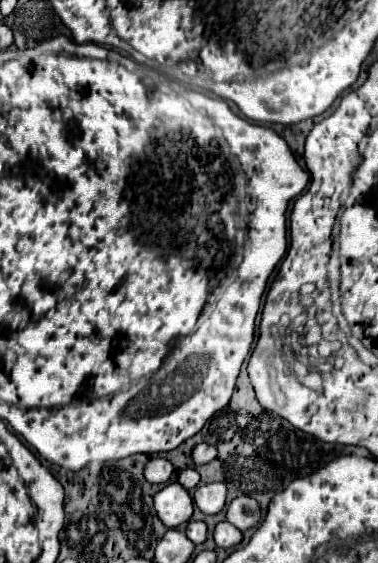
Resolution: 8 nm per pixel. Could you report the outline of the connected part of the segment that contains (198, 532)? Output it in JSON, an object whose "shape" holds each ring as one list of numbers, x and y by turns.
{"shape":[[191,520,185,528,185,534,193,544,203,544,207,540,207,524,205,522,195,522]]}

